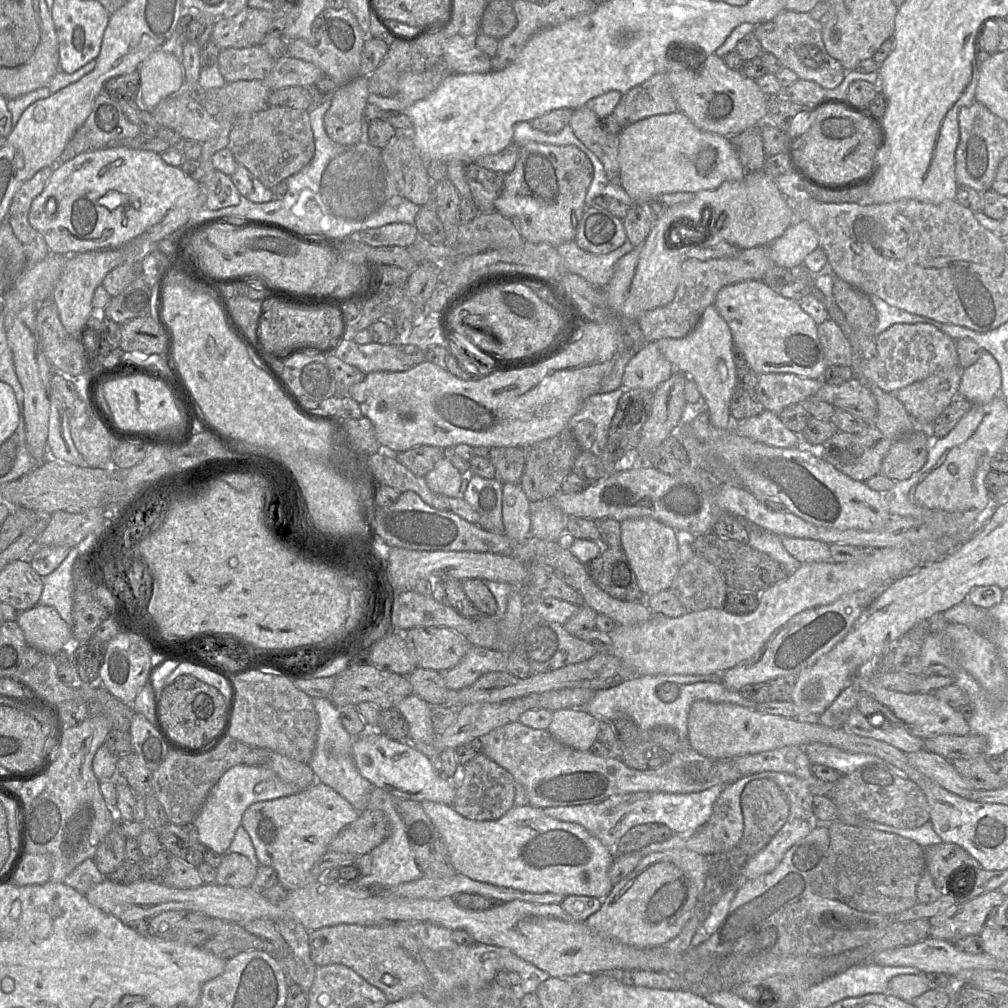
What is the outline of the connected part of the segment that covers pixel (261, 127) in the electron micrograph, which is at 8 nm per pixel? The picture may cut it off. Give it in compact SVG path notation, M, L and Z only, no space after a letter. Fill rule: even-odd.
M266 107L237 117L227 148L237 164L246 167L264 186L272 188L307 166L315 153L315 142L307 110Z

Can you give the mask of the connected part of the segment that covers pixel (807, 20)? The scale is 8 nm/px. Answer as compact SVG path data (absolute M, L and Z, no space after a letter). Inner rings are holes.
M785 9L772 20L757 25L754 34L764 52L775 55L784 67L797 73L799 79L813 81L825 89L834 89L845 78L847 71L825 48L820 21L814 19L809 12Z

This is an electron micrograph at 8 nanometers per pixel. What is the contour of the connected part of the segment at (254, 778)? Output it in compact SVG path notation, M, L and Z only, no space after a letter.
M236 765L222 775L195 817L193 824L196 827L198 838L208 850L226 854L236 830L241 825L244 812L252 804L293 795L301 791L303 790L300 790L297 785L286 782L267 766Z

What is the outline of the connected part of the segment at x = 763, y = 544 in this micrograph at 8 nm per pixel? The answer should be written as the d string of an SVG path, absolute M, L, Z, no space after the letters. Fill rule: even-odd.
M747 525L749 533L748 545L763 552L782 563L789 575L793 574L802 563L790 555L782 544L782 538L758 526Z

